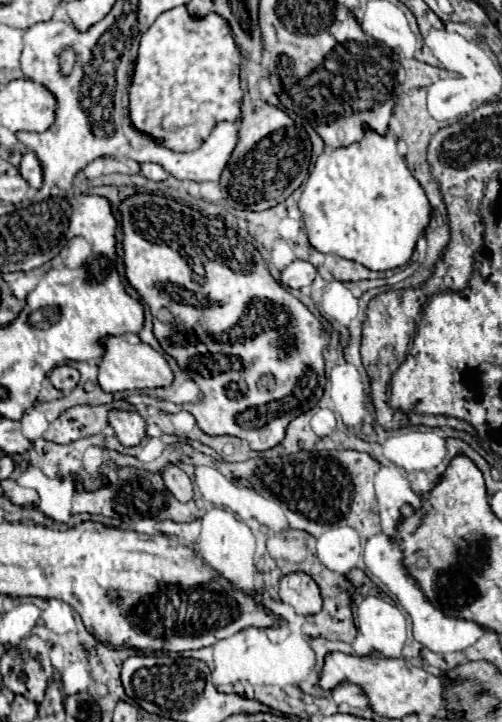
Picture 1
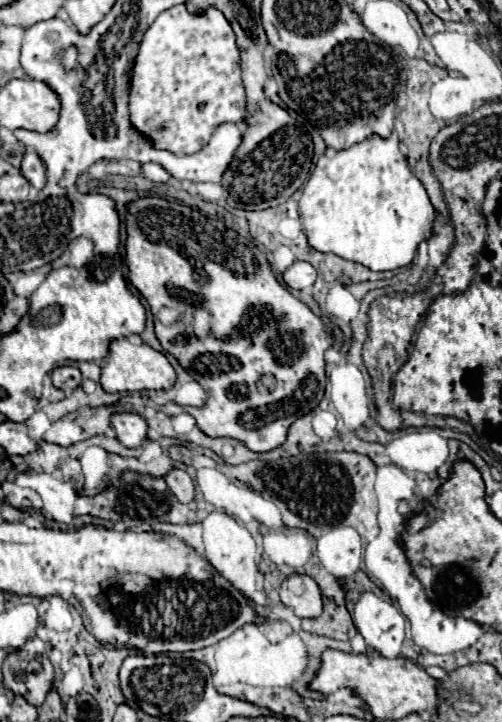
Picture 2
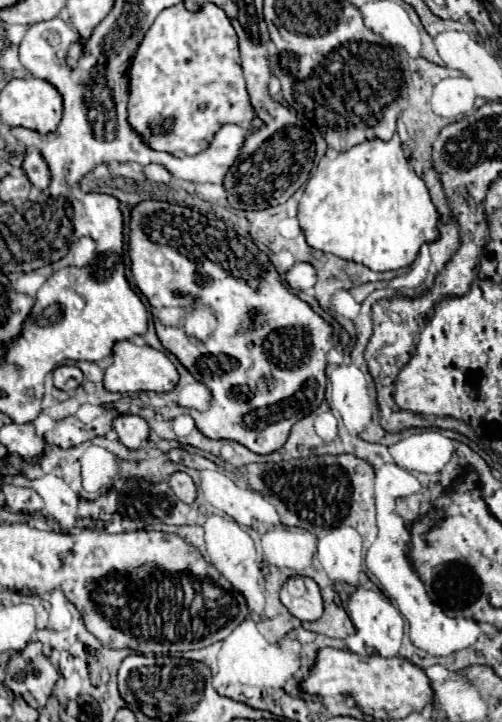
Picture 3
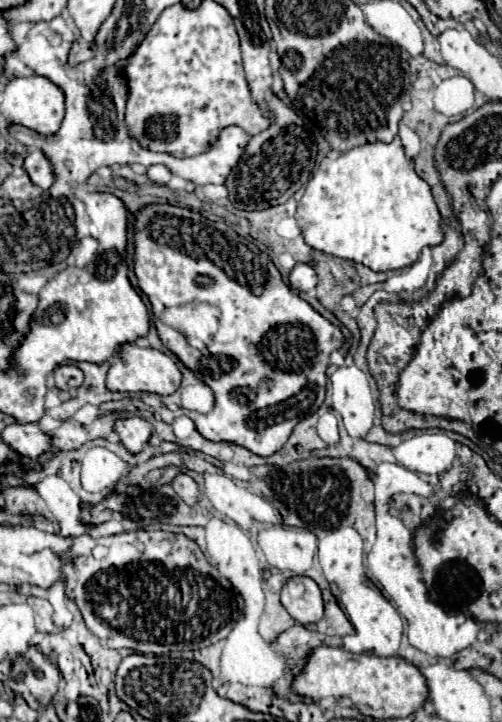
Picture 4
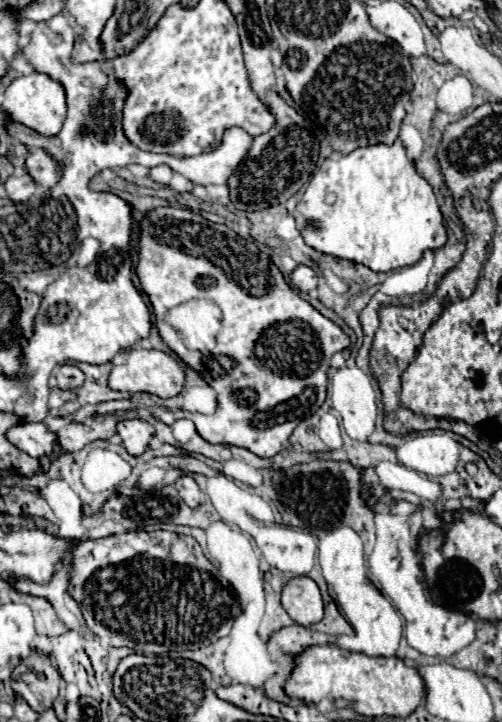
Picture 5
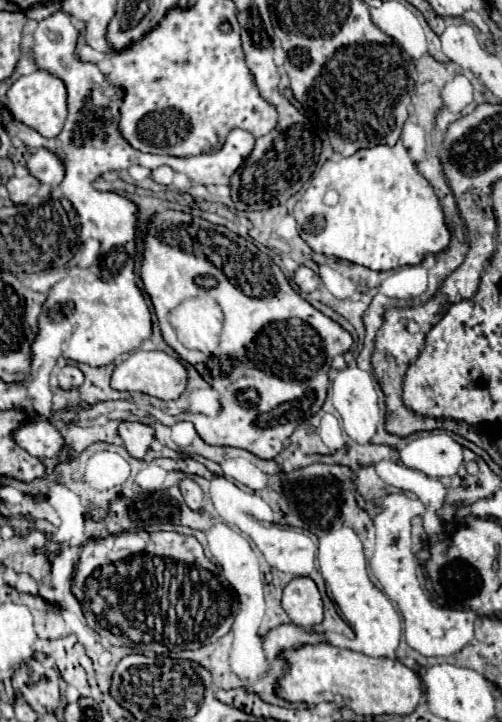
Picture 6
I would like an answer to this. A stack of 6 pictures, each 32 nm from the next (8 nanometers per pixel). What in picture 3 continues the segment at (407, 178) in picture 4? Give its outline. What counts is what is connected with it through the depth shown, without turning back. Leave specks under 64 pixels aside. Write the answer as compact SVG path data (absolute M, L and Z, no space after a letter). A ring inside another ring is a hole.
M398 136L390 142L358 144L334 158L324 156L298 204L298 222L312 248L364 264L374 272L410 266L422 244L440 238L438 218L428 186L412 172Z

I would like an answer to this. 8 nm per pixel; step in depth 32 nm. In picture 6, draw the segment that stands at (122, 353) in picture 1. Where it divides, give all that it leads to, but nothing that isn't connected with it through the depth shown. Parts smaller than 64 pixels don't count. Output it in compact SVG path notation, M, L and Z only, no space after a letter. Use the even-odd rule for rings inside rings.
M134 350L132 354L124 356L122 362L116 364L116 370L112 374L112 388L126 390L126 392L142 392L166 402L180 398L180 394L186 390L186 384L188 384L188 370L182 366L178 358L166 352Z

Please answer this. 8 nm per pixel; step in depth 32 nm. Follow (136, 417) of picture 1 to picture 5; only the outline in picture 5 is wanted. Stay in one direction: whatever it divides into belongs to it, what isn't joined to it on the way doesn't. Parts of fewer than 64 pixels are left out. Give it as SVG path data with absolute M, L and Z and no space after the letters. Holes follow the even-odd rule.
M122 420L118 422L118 434L128 454L142 456L154 436L154 426L142 420Z

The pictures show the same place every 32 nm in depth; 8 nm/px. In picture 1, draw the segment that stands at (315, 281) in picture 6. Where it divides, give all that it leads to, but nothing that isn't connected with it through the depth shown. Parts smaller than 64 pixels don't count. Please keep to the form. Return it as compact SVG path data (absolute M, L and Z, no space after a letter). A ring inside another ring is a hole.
M294 260L290 266L286 266L282 270L282 284L286 284L288 288L306 288L314 282L316 278L316 268L310 262L304 260Z

